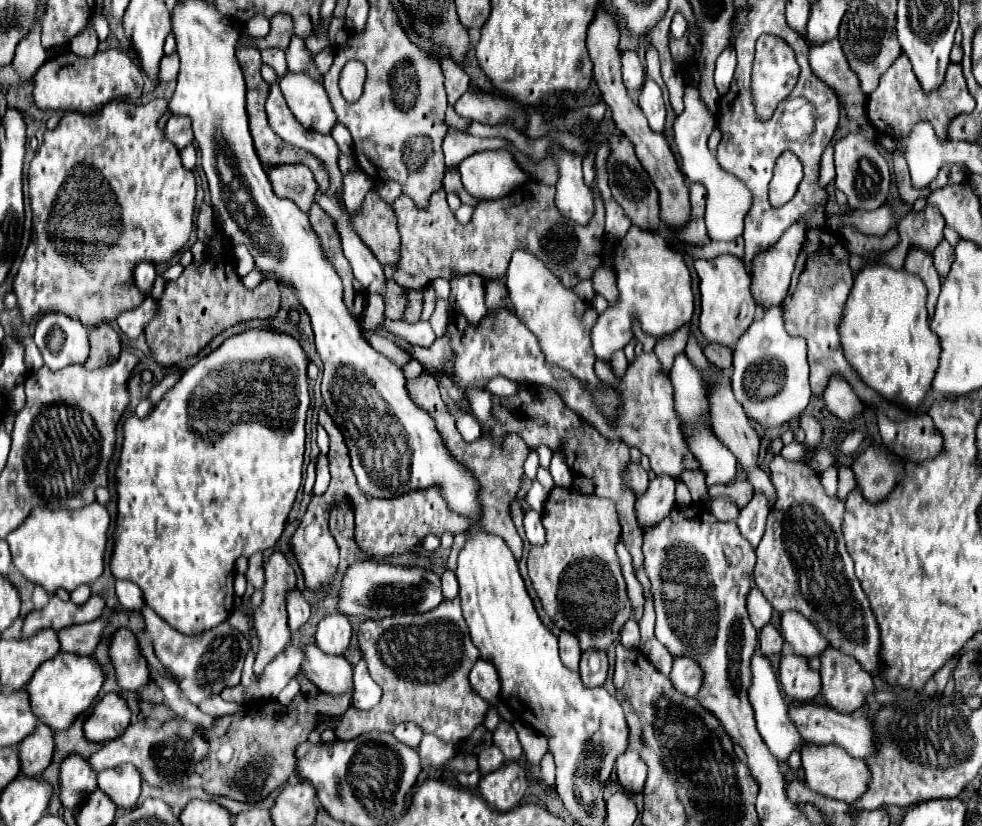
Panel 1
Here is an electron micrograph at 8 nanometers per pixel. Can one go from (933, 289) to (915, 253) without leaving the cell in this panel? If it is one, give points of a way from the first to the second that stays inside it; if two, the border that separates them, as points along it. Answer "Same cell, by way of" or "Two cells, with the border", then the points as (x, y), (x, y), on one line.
Same cell, by way of (924, 271)

